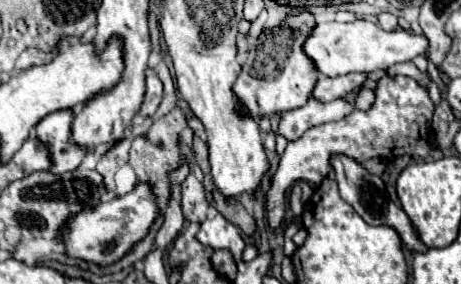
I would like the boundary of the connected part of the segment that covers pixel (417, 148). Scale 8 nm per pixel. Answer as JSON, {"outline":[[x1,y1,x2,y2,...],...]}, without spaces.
{"outline":[[385,73,375,89,375,103,367,109,353,109,353,113,345,115,341,121,325,123,307,129,297,141,287,143,287,149,279,161,277,171,271,177,271,187,267,191,267,221,271,229,285,227,285,209,287,209,287,191,297,181,307,181,319,186,323,179,333,171,331,153,347,155,357,163,373,157,381,157,383,161,391,161,395,157,413,155,415,161,437,161,445,157,445,153,435,145,431,135,431,117,435,111,435,103,431,101,427,89,411,77,405,75,389,75]]}

